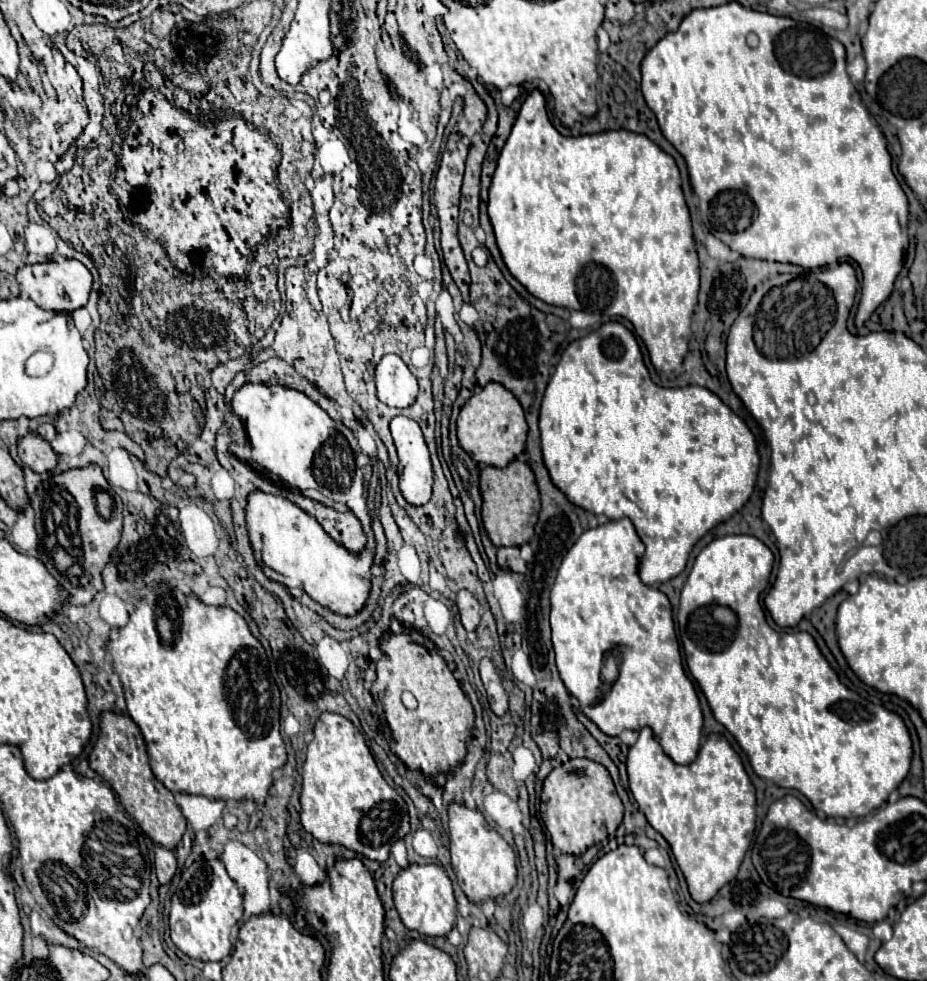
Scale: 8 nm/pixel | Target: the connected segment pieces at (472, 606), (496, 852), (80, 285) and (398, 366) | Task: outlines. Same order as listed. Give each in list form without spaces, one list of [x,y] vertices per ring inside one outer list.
[[[459,590],[457,594],[457,608],[461,614],[461,624],[467,632],[477,630],[479,622],[481,622],[481,606],[477,602],[477,598],[469,592],[469,590]]]
[[[451,802],[447,816],[449,816],[449,840],[451,840],[449,844],[451,866],[457,876],[457,884],[467,894],[467,898],[479,904],[481,900],[509,894],[509,890],[517,882],[513,848],[485,820],[485,816],[479,810],[471,810],[465,804]]]
[[[79,260],[25,264],[17,270],[17,282],[23,296],[31,298],[39,308],[53,312],[73,312],[83,308],[91,292],[91,272]]]
[[[385,354],[375,372],[377,398],[391,408],[409,408],[419,392],[417,378],[397,354]]]

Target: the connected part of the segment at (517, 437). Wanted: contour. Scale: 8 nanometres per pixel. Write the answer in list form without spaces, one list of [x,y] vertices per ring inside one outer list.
[[[491,382],[481,392],[473,394],[461,408],[457,418],[457,438],[461,448],[477,464],[503,468],[511,460],[515,460],[525,448],[527,422],[523,416],[523,408],[509,390],[505,390],[501,384]]]

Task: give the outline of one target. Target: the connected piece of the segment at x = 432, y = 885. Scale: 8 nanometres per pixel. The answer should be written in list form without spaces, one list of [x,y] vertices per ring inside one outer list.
[[[411,864],[403,868],[393,882],[393,900],[403,924],[423,936],[447,936],[455,926],[457,902],[453,896],[453,884],[447,872],[437,864]]]

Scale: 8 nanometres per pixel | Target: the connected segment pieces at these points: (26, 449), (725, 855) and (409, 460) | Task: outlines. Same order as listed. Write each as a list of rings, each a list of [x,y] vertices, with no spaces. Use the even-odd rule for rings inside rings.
[[[27,434],[25,438],[21,438],[19,458],[25,466],[29,466],[37,474],[53,472],[57,466],[57,454],[49,446],[49,442],[45,442],[41,436],[35,434]]]
[[[641,728],[637,742],[629,748],[627,774],[631,794],[639,804],[639,810],[645,814],[649,824],[669,842],[671,852],[685,876],[691,898],[699,904],[709,902],[727,882],[737,876],[737,870],[755,832],[755,788],[749,782],[741,758],[731,748],[725,736],[711,734],[701,746],[697,760],[689,766],[679,766],[663,754],[659,742],[653,738],[653,732],[649,728]]]
[[[395,416],[391,420],[391,434],[395,440],[395,448],[399,454],[399,488],[403,498],[413,504],[413,506],[423,506],[431,498],[431,484],[433,484],[433,470],[431,470],[431,460],[429,460],[429,450],[423,438],[423,432],[419,424],[407,416]]]

